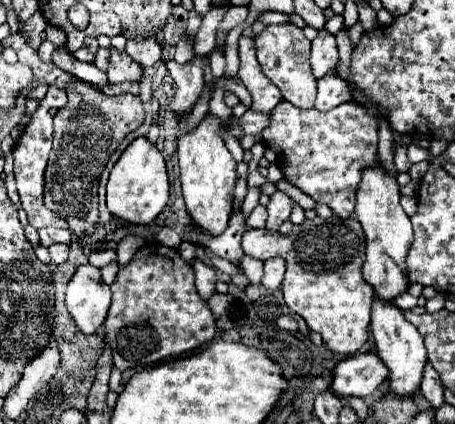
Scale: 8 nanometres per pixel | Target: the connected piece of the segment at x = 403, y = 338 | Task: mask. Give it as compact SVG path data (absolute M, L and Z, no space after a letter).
M374 297L370 331L372 331L376 347L378 347L376 353L386 363L386 367L390 371L390 375L388 375L390 389L396 395L418 393L418 387L420 387L420 381L422 381L422 367L426 363L426 347L424 347L424 339L418 333L418 329L414 329L412 323L406 321L404 311L400 307L396 307L392 301Z

